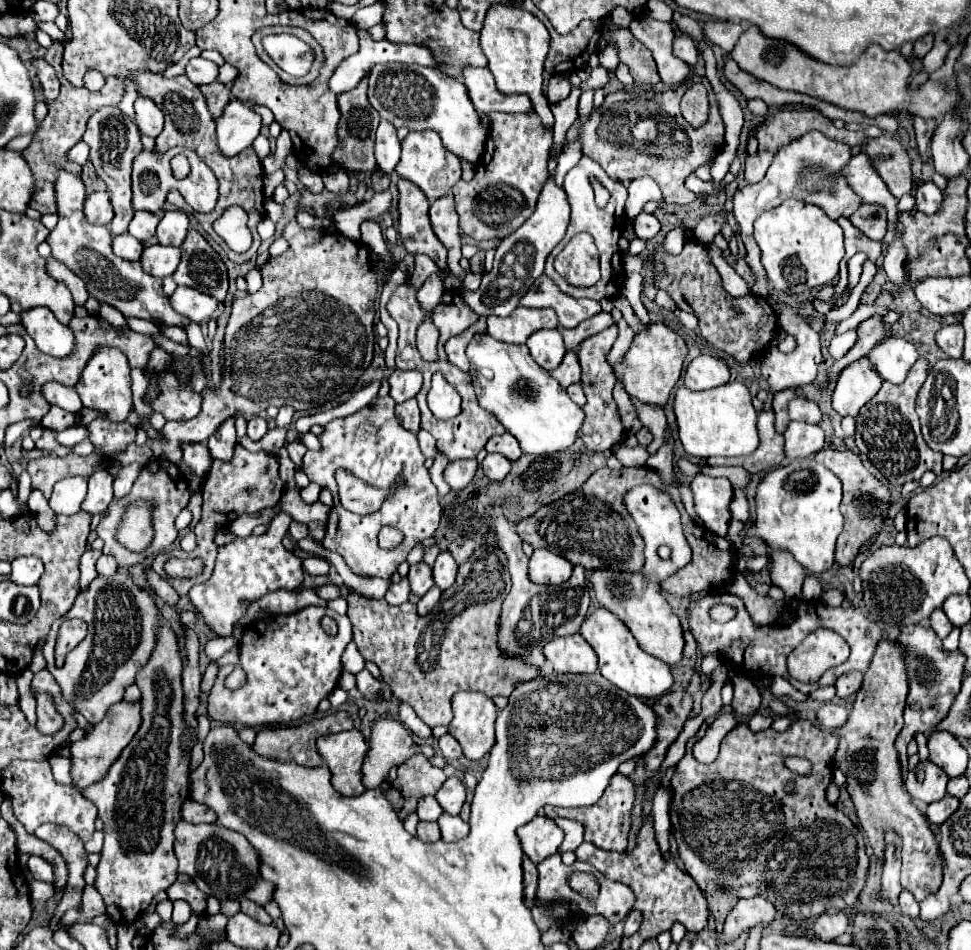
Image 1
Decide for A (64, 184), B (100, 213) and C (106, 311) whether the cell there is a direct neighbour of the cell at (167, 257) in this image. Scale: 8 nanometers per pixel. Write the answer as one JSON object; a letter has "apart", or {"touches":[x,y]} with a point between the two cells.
{"A":{"touches":[146,271]},"B":"apart","C":"apart"}

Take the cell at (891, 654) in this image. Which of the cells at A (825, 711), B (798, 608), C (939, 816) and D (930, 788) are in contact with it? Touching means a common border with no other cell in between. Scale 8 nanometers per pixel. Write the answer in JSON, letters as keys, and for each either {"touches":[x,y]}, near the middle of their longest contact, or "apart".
{"A":{"touches":[846,720]},"B":{"touches":[872,655]},"C":{"touches":[926,817]},"D":{"touches":[912,798]}}

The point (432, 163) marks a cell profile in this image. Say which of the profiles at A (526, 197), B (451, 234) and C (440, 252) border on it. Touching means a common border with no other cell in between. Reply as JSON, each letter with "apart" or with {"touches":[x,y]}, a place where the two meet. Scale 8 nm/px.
{"A":{"touches":[454,184]},"B":{"touches":[440,197]},"C":{"touches":[417,186]}}

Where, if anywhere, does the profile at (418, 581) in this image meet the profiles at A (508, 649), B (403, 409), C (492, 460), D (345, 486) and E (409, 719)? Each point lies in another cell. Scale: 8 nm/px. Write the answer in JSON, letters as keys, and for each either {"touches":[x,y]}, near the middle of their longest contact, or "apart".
{"A":"apart","B":"apart","C":"apart","D":"apart","E":"apart"}

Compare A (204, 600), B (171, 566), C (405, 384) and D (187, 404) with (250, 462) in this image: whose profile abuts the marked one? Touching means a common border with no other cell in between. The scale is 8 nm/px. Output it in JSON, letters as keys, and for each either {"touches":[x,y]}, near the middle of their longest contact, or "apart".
{"A":{"touches":[208,578]},"B":{"touches":[193,557]},"C":"apart","D":"apart"}

